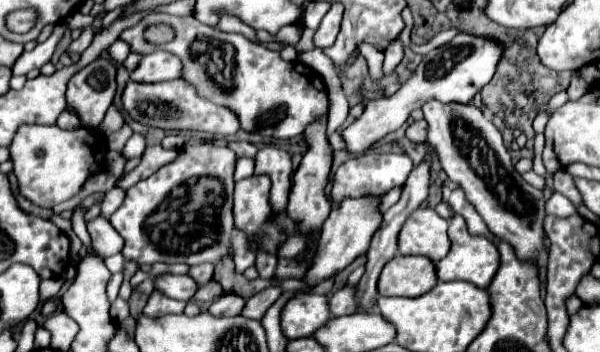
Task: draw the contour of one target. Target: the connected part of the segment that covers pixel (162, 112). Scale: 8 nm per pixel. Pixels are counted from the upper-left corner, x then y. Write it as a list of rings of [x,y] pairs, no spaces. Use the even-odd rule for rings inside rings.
[[[177,78],[171,81],[156,82],[156,84],[140,84],[129,81],[122,94],[122,104],[128,114],[152,128],[164,130],[196,130],[210,132],[214,136],[232,136],[240,130],[240,122],[236,112],[230,108],[218,106],[212,100],[204,100],[186,80]]]

